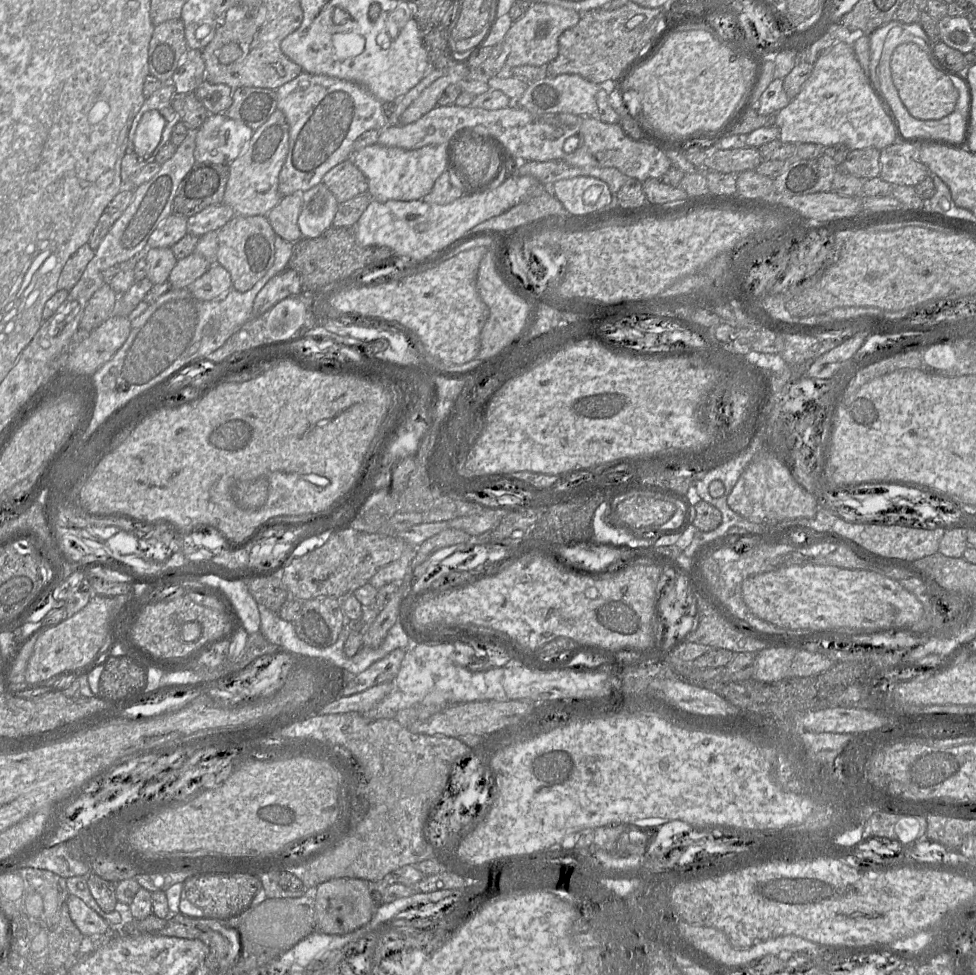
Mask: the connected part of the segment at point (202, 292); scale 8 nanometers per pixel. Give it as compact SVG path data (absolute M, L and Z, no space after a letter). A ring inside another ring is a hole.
M214 263L187 288L192 295L202 301L209 301L226 294L232 287L229 272L219 263Z

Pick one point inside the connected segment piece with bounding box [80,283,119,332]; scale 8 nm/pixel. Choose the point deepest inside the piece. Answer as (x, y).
(100, 307)

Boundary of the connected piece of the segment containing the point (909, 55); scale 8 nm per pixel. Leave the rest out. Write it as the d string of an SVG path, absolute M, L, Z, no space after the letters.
M911 42L899 44L891 55L890 67L899 97L911 116L924 121L939 120L954 111L958 90L933 56L918 45Z

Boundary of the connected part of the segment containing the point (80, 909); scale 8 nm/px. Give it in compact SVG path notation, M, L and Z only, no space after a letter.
M67 898L69 915L83 936L100 935L109 932L111 925L87 906L80 898Z

